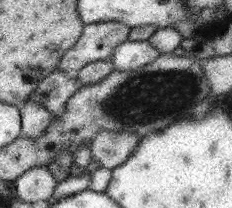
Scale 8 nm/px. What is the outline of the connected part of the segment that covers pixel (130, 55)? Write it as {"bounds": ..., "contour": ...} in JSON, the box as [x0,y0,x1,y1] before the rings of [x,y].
{"bounds":[107,40,159,71],"contour":[[[127,40],[114,48],[107,60],[112,62],[115,71],[126,71],[153,62],[159,54],[147,41]]]}

